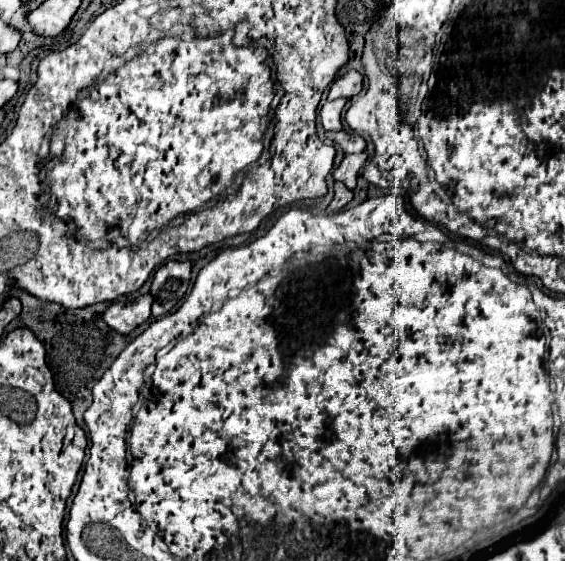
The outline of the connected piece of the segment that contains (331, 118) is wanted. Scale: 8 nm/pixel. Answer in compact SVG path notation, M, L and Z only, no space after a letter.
M337 99L337 101L327 101L319 115L321 115L321 125L325 131L341 131L341 111L343 111L345 99Z

